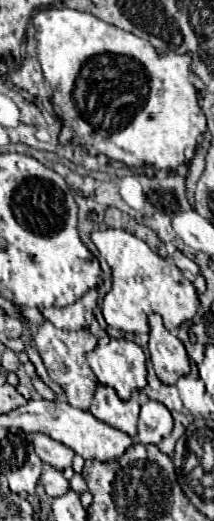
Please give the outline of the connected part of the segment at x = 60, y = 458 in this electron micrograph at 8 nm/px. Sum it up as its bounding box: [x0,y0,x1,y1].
[34,434,74,470]

